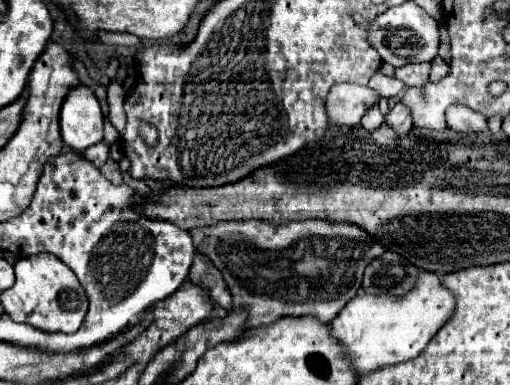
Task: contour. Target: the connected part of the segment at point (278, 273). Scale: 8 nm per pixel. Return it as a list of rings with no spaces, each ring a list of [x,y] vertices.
[[[220,221],[218,225],[208,225],[190,231],[192,241],[202,249],[202,239],[210,237],[210,245],[202,249],[216,269],[222,273],[226,287],[230,287],[234,307],[250,309],[246,327],[270,325],[280,317],[316,317],[322,323],[330,323],[340,309],[356,295],[362,285],[362,273],[366,263],[386,251],[384,245],[378,245],[366,229],[350,223],[334,221],[288,221],[282,225],[272,225],[268,221]]]

